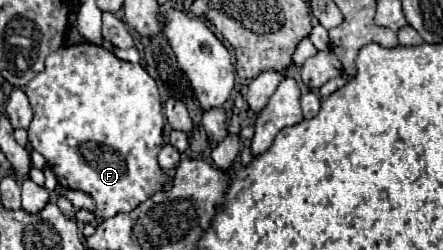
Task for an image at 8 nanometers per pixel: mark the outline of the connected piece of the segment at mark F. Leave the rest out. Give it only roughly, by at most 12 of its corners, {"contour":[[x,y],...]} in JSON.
{"contour":[[92,43],[26,87],[28,139],[96,217],[164,181],[154,79]]}

